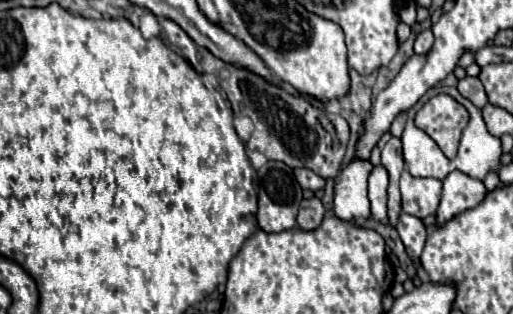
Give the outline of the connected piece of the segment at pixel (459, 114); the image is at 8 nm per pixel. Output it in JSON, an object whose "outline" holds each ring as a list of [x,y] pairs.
{"outline":[[[445,93],[429,99],[415,117],[415,125],[423,129],[429,137],[433,137],[449,159],[457,155],[459,139],[467,123],[469,123],[467,109]]]}

